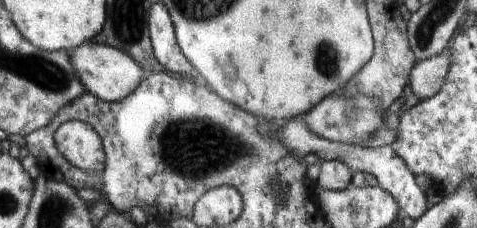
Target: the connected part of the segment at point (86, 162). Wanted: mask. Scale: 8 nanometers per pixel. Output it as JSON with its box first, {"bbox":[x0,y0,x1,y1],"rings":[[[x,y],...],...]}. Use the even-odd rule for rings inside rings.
{"bbox":[54,121,106,173],"rings":[[[81,121],[63,123],[54,139],[66,159],[82,171],[100,173],[105,168],[106,153],[102,138],[91,125]]]}

